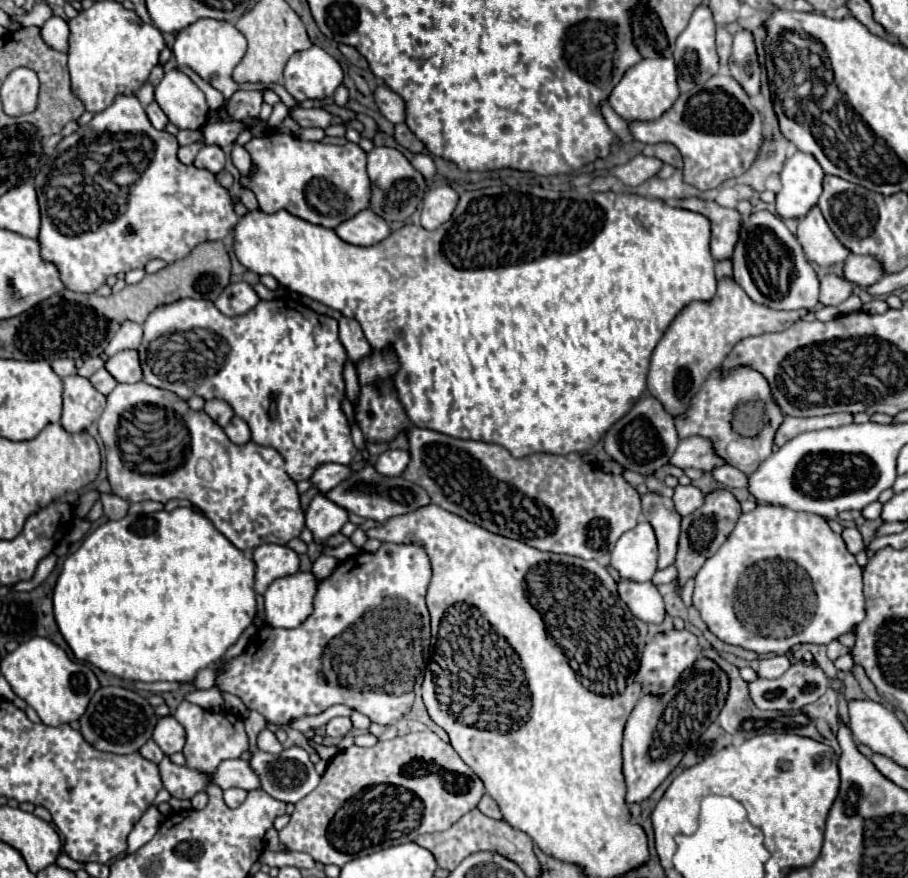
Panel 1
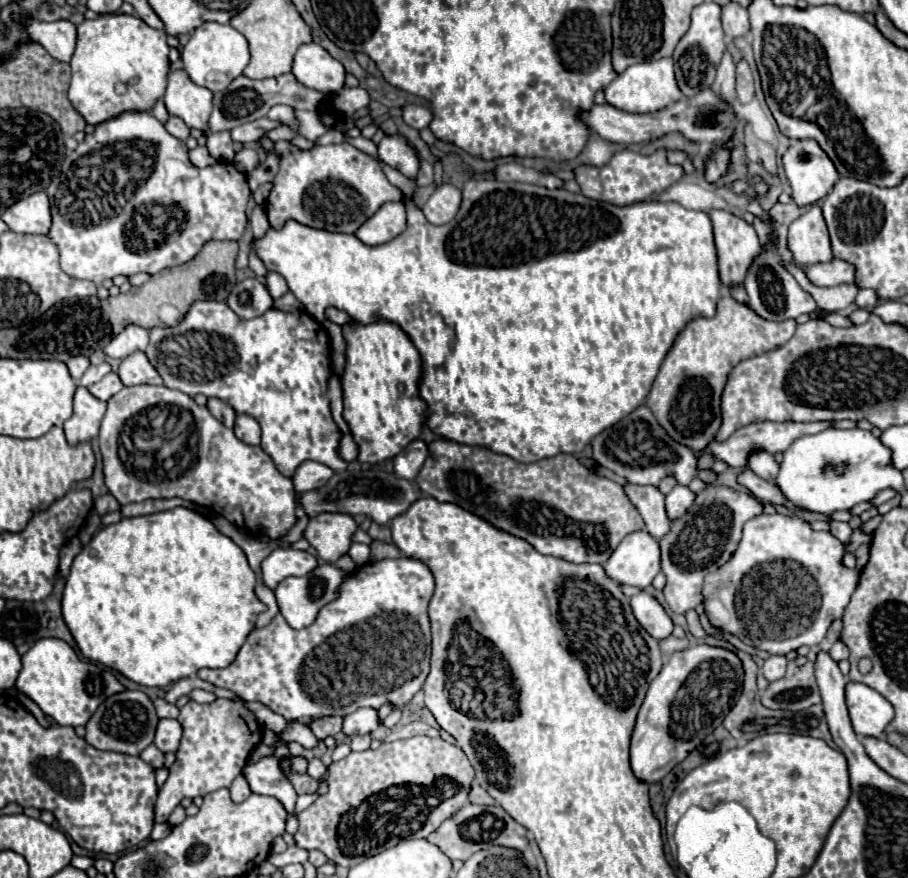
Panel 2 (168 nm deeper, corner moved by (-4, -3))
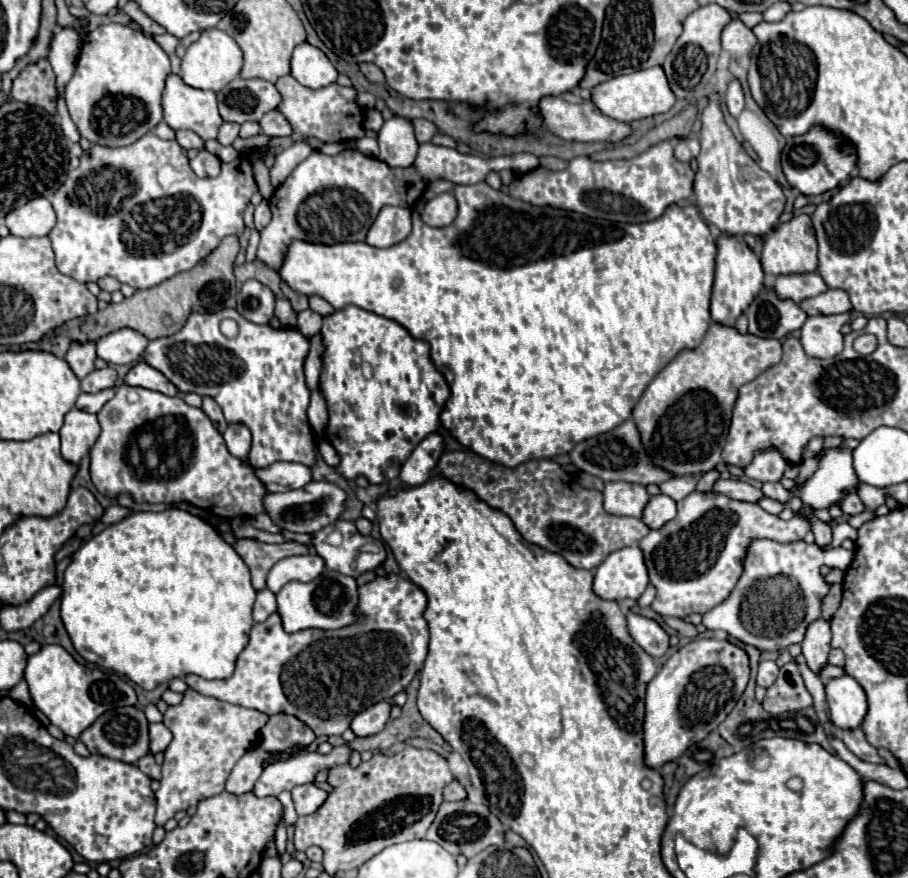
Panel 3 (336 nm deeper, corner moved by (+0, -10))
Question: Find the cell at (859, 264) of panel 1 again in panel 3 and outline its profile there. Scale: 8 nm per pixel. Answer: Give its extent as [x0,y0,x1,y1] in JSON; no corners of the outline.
[774,272,828,302]

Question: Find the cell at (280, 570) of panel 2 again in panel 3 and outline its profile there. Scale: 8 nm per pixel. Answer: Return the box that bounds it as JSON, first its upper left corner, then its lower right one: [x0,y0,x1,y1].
[266,554,324,594]

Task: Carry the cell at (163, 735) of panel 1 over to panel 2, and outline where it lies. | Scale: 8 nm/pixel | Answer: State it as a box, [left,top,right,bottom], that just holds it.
[154,719,182,753]

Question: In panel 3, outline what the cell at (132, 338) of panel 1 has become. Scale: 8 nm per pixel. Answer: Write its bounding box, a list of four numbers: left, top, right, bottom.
[96,328,146,364]

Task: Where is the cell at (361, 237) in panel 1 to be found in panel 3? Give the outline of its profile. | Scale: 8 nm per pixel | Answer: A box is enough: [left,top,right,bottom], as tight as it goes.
[366,206,412,248]

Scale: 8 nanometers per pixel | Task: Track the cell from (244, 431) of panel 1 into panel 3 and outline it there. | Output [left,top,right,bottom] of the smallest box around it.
[224,424,252,460]

